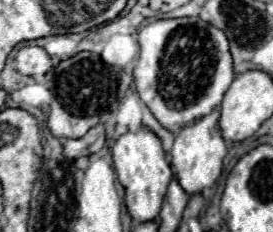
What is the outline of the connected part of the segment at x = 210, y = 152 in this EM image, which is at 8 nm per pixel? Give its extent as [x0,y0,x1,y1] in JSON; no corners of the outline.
[171,109,227,195]

